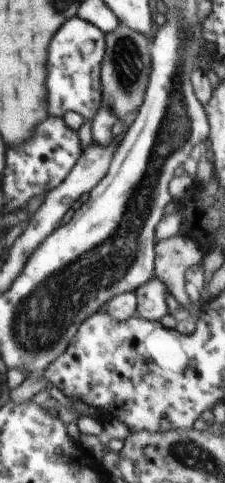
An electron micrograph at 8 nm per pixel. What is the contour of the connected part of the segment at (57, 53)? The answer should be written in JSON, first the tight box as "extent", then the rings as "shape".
{"extent":[47,16,105,120],"shape":[[[76,16],[70,18],[54,36],[48,48],[47,99],[49,116],[63,117],[65,112],[78,112],[93,120],[101,107],[101,64],[105,55],[105,34],[94,24]]]}

